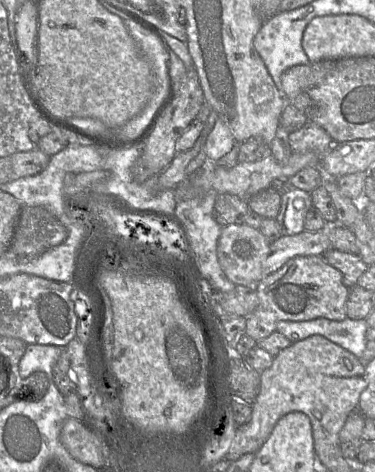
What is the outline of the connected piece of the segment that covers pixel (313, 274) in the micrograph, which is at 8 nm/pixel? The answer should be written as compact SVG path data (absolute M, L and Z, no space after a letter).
M323 256L292 258L279 270L262 279L255 289L259 302L255 310L246 317L245 333L256 341L269 337L276 331L276 325L280 321L309 321L317 318L343 321L347 318L346 303L349 289L343 284L341 272L327 263Z

